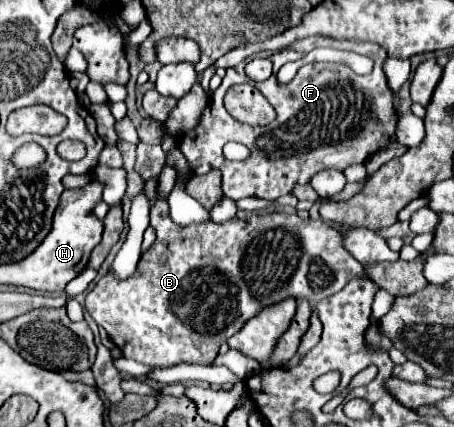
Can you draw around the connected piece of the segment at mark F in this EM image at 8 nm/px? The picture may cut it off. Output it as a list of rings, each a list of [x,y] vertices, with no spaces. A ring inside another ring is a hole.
[[[306,37],[298,39],[292,45],[276,51],[276,53],[254,53],[244,63],[230,67],[228,75],[222,79],[222,85],[212,93],[212,101],[208,99],[200,123],[196,129],[188,131],[184,137],[188,141],[178,141],[178,149],[188,161],[192,173],[204,175],[210,169],[218,169],[222,173],[222,191],[224,197],[234,201],[244,197],[258,199],[278,199],[296,183],[308,183],[310,177],[322,169],[338,169],[344,171],[352,163],[362,163],[372,153],[384,149],[388,143],[396,139],[396,111],[394,111],[394,95],[386,83],[386,75],[382,71],[382,63],[386,61],[386,51],[378,43],[368,41],[348,41],[348,39],[328,39],[328,37]],[[316,47],[334,47],[342,51],[352,51],[358,55],[366,55],[374,61],[374,69],[368,75],[356,75],[344,63],[324,63],[324,65],[304,65],[298,69],[296,77],[290,81],[290,87],[278,85],[278,69],[288,61],[298,61],[306,53]],[[256,57],[268,57],[274,63],[274,73],[270,79],[252,83],[262,95],[274,105],[278,117],[274,123],[266,127],[252,127],[228,117],[224,109],[224,93],[236,85],[246,83],[244,67]],[[228,141],[242,143],[250,149],[250,157],[244,161],[228,161],[222,155],[222,147]]]

